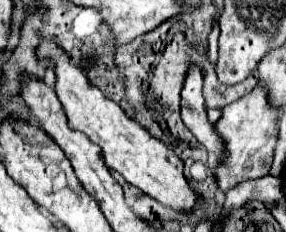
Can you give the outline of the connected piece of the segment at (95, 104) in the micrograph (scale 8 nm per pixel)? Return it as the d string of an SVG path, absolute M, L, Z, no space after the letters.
M44 40L38 48L38 56L50 56L56 62L56 94L68 116L72 130L84 132L94 144L102 148L108 168L122 174L130 184L140 188L150 198L174 212L192 212L198 206L198 192L188 184L184 176L184 160L174 154L162 140L152 138L136 120L128 118L126 112L110 98L106 98L96 86L90 84L88 76L70 62L70 56L54 42Z

